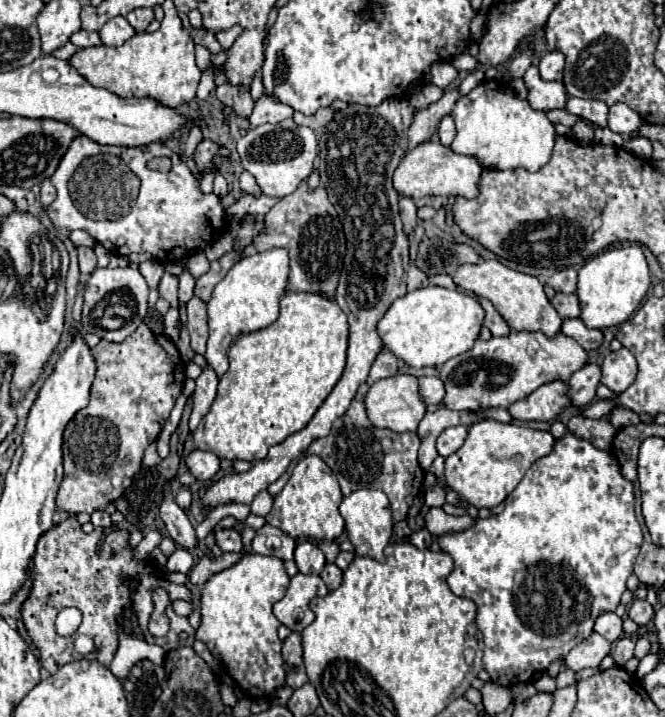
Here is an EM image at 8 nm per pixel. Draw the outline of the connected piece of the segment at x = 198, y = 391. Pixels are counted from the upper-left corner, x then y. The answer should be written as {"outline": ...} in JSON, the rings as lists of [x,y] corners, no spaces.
{"outline":[[[205,368],[203,374],[195,380],[195,384],[197,384],[197,388],[195,388],[195,396],[193,396],[193,412],[191,412],[191,418],[189,418],[191,430],[195,430],[195,426],[207,414],[207,410],[211,408],[211,404],[215,400],[217,374],[211,368]]]}

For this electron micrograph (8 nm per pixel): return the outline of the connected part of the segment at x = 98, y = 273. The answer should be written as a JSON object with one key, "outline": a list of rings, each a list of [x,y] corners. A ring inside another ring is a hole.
{"outline":[[[97,268],[89,278],[87,278],[87,282],[85,282],[85,290],[83,290],[83,314],[81,314],[81,322],[83,322],[83,332],[93,332],[93,334],[97,334],[101,340],[107,340],[107,342],[123,342],[141,322],[143,322],[143,318],[145,318],[145,312],[147,312],[147,294],[149,294],[149,288],[147,288],[147,284],[145,284],[145,278],[141,276],[141,272],[137,270],[137,268]],[[113,292],[125,292],[125,294],[129,294],[129,296],[133,296],[133,300],[135,300],[135,304],[137,304],[137,314],[135,314],[135,318],[129,322],[129,324],[125,324],[123,328],[119,328],[119,330],[105,330],[105,328],[101,328],[101,326],[97,326],[97,324],[93,324],[91,322],[91,312],[93,312],[93,308],[105,298],[105,296],[109,296],[109,294],[113,294]]]}

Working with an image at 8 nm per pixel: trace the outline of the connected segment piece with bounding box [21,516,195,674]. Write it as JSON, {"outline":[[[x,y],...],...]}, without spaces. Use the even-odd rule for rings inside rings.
{"outline":[[[69,516],[67,520],[55,524],[37,542],[37,550],[33,556],[33,586],[29,598],[23,602],[21,608],[27,634],[39,650],[41,668],[45,668],[49,674],[55,674],[67,662],[81,658],[99,660],[103,666],[109,666],[119,646],[119,618],[125,608],[133,608],[137,624],[143,630],[147,642],[157,644],[169,652],[181,644],[179,632],[187,632],[187,646],[193,646],[195,630],[191,628],[189,620],[185,616],[177,616],[171,606],[167,606],[167,618],[171,622],[169,632],[163,638],[155,638],[149,634],[147,622],[153,612],[151,588],[155,586],[163,586],[169,592],[171,600],[181,598],[191,602],[191,590],[187,586],[169,582],[163,574],[159,574],[157,564],[151,564],[151,560],[135,558],[135,548],[129,546],[129,530],[115,532],[109,528],[95,528],[91,534],[85,534],[81,532],[77,516]],[[67,606],[75,606],[83,614],[83,622],[77,634],[87,634],[95,642],[95,650],[87,656],[75,652],[73,636],[63,638],[55,632],[55,616]]]}

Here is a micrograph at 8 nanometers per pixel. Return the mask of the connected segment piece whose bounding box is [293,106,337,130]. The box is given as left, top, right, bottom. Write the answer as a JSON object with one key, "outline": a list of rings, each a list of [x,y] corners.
{"outline":[[[327,106],[327,108],[319,108],[313,116],[303,116],[303,114],[295,112],[293,120],[295,120],[295,124],[299,124],[299,126],[309,126],[309,128],[313,128],[313,130],[319,130],[319,128],[327,126],[327,124],[333,120],[335,112],[337,112],[337,110],[331,108],[331,106]]]}

